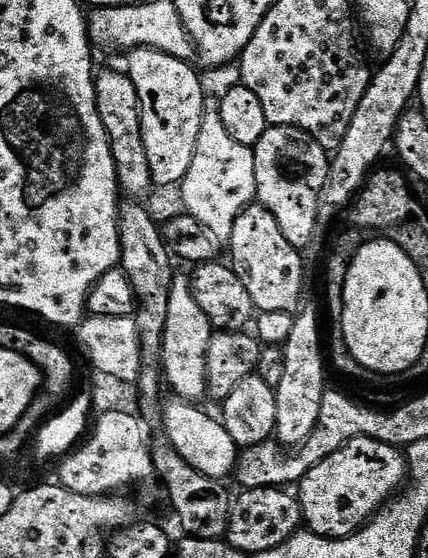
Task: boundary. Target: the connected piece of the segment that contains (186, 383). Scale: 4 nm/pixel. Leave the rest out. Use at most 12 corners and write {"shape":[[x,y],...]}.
{"shape":[[174,277],[161,345],[181,400],[208,395],[215,331],[188,277]]}

